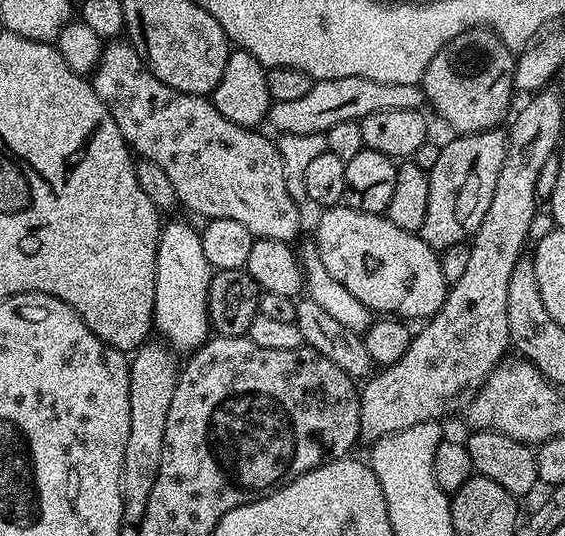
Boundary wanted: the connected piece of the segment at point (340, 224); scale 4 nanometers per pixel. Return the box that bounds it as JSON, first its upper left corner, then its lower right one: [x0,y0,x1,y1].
[312,203,448,319]

